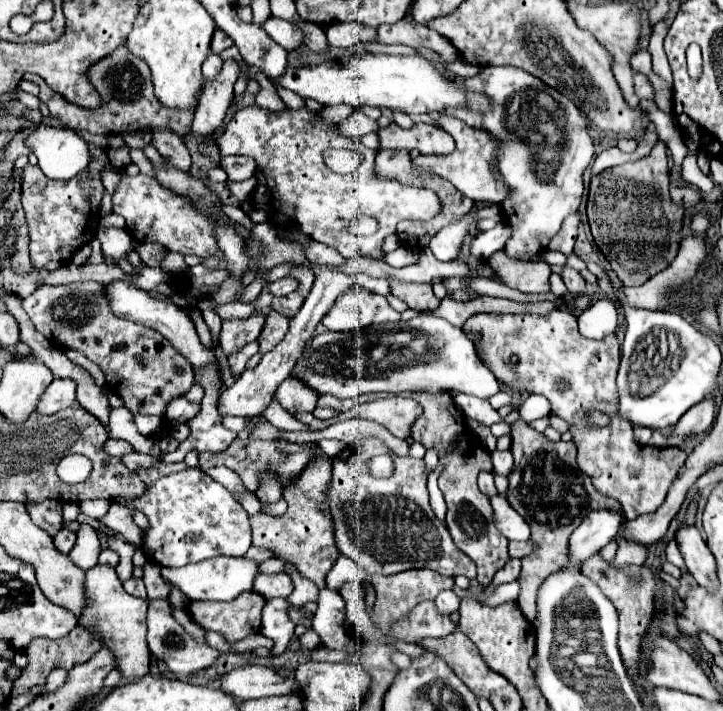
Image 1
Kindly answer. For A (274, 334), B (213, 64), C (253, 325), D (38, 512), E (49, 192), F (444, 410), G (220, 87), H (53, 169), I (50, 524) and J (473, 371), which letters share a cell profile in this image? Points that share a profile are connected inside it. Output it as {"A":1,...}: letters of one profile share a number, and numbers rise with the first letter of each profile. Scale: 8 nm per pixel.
{"A":1,"B":2,"C":3,"D":4,"E":5,"F":6,"G":7,"H":8,"I":4,"J":9}

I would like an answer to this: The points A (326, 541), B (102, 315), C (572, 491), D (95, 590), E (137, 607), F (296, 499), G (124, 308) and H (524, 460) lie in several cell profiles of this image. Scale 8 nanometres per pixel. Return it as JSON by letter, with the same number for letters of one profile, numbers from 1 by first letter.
{"A":1,"B":2,"C":3,"D":4,"E":4,"F":1,"G":5,"H":3}

